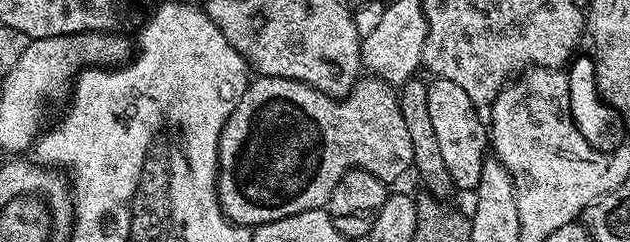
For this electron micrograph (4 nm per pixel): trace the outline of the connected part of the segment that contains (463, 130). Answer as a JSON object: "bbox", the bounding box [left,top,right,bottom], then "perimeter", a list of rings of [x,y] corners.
{"bbox":[428,77,488,192],"perimeter":[[[434,77],[428,83],[428,114],[440,144],[440,154],[444,156],[444,165],[448,168],[448,177],[452,177],[459,192],[473,192],[488,158],[488,127],[483,116],[482,119],[478,116],[481,115],[479,108],[460,85]]]}

